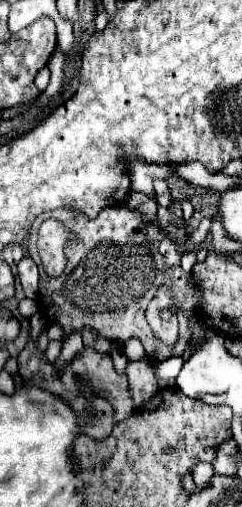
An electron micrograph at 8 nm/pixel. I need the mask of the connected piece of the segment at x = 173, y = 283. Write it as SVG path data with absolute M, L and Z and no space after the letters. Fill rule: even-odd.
M127 207L103 209L103 213L99 213L95 219L87 219L83 215L75 217L71 209L57 209L43 213L33 221L27 251L41 273L39 299L43 313L51 323L63 325L61 343L71 333L83 331L83 327L91 327L111 343L125 345L131 337L139 337L147 349L147 355L155 361L165 361L183 353L189 337L181 337L175 347L167 347L153 337L145 321L145 309L155 297L157 289L165 285L165 275L167 287L173 293L175 301L189 301L191 297L187 285L189 273L185 273L179 265L179 247L167 235L163 235L159 225L145 227L139 219L139 213ZM49 217L61 221L71 235L65 243L67 267L59 277L47 277L37 253L37 231L39 225Z

